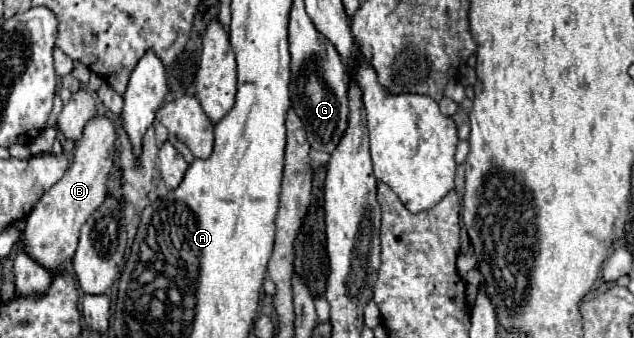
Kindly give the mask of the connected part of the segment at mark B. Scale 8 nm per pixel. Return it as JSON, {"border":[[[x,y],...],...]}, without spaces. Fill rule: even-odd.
{"border":[[[96,114],[86,124],[84,134],[74,148],[74,158],[66,174],[48,192],[42,194],[32,212],[26,216],[26,228],[24,228],[26,250],[30,250],[30,254],[34,254],[34,258],[38,258],[38,262],[42,262],[42,266],[46,266],[52,274],[56,274],[56,268],[62,262],[74,256],[82,224],[106,198],[108,174],[114,166],[116,156],[114,142],[116,142],[114,120],[106,114]]]}

